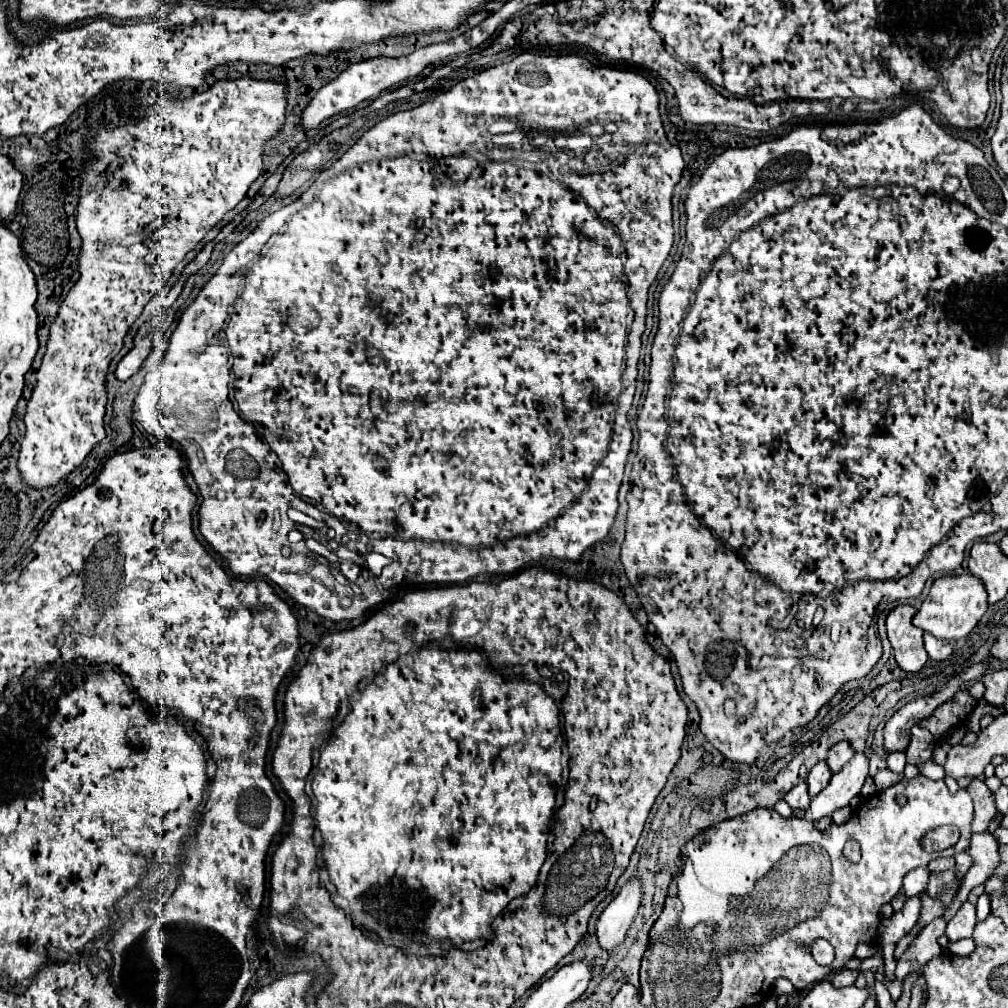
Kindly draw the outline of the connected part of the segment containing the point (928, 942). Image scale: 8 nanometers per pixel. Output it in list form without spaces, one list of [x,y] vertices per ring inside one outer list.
[[[939,916],[933,922],[929,922],[919,936],[913,940],[911,948],[903,952],[903,956],[897,960],[897,978],[904,980],[905,974],[921,970],[929,960],[939,956],[943,950],[937,942],[937,938],[945,932],[945,918]]]

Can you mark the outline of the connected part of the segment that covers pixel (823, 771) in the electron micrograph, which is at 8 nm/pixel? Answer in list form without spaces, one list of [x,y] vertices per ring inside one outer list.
[[[825,760],[817,762],[811,770],[809,770],[809,776],[807,776],[807,786],[809,786],[809,796],[815,798],[831,780],[831,770],[827,766]]]

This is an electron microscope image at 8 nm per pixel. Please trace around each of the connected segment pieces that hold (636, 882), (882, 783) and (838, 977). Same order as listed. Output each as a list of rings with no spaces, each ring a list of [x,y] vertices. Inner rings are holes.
[[[639,874],[629,878],[621,892],[609,902],[597,920],[597,938],[605,950],[613,950],[625,940],[625,934],[643,906],[643,886]]]
[[[881,770],[873,780],[875,780],[877,790],[881,792],[881,790],[887,790],[889,786],[893,786],[893,784],[901,782],[901,778],[903,778],[903,774],[893,774],[891,770]]]
[[[841,970],[841,972],[837,972],[837,974],[833,976],[831,984],[833,984],[835,988],[853,986],[853,982],[855,982],[855,978],[857,978],[857,976],[859,976],[859,970]]]

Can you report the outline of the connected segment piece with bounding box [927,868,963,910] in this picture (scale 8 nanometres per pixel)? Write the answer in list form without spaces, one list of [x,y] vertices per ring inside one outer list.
[[[957,868],[945,870],[945,872],[933,872],[929,878],[929,886],[927,886],[927,894],[935,896],[939,902],[945,904],[945,910],[949,908],[949,904],[953,902],[955,894],[959,892],[963,878],[957,876]]]

